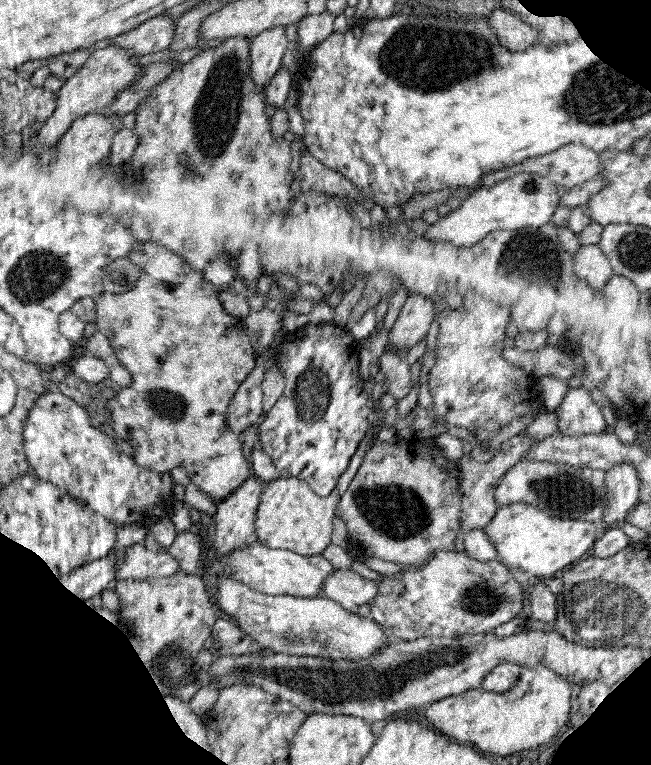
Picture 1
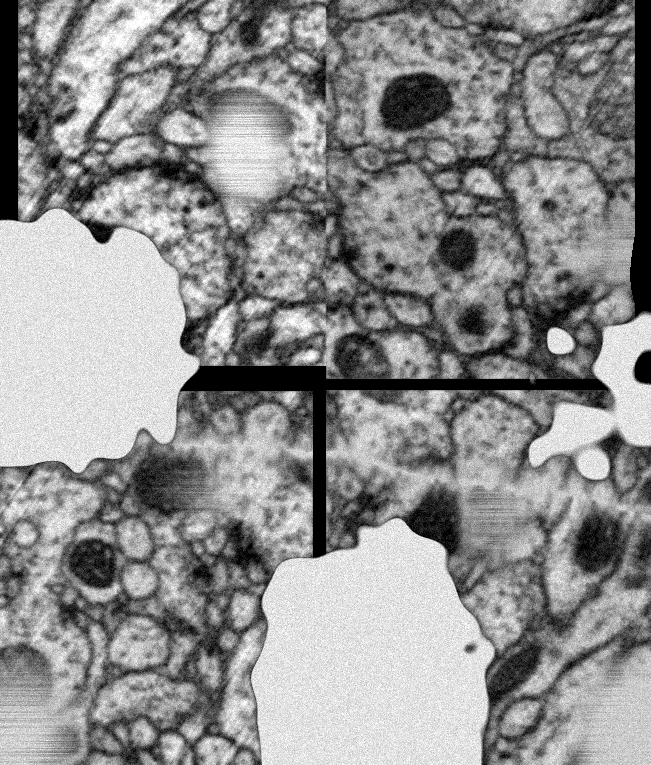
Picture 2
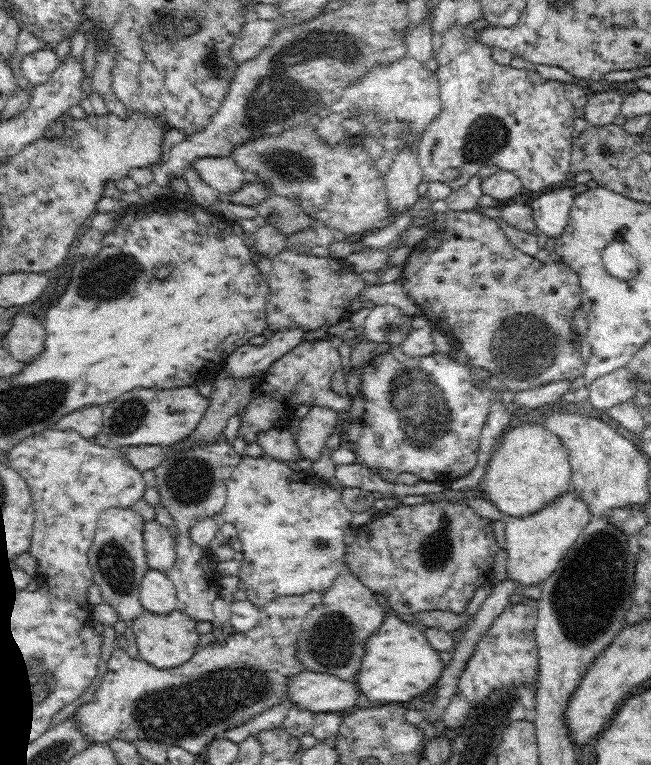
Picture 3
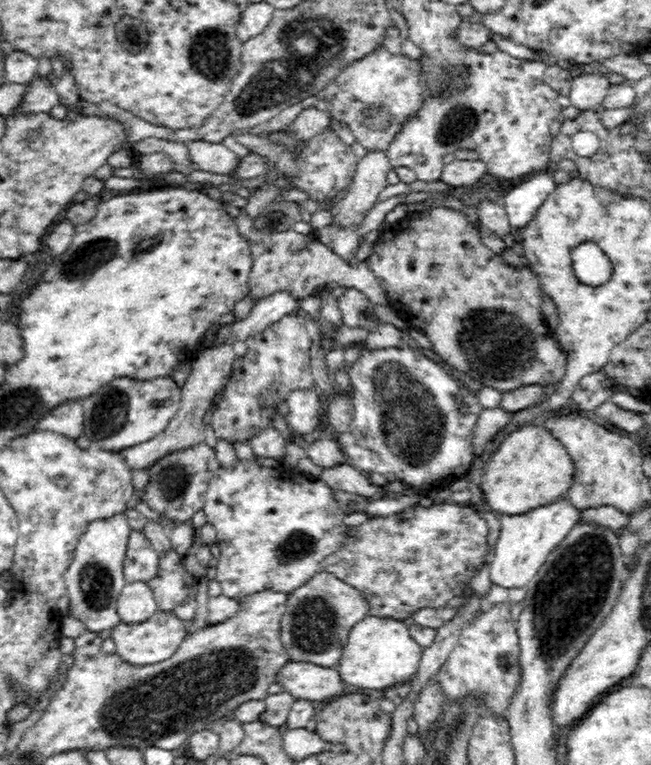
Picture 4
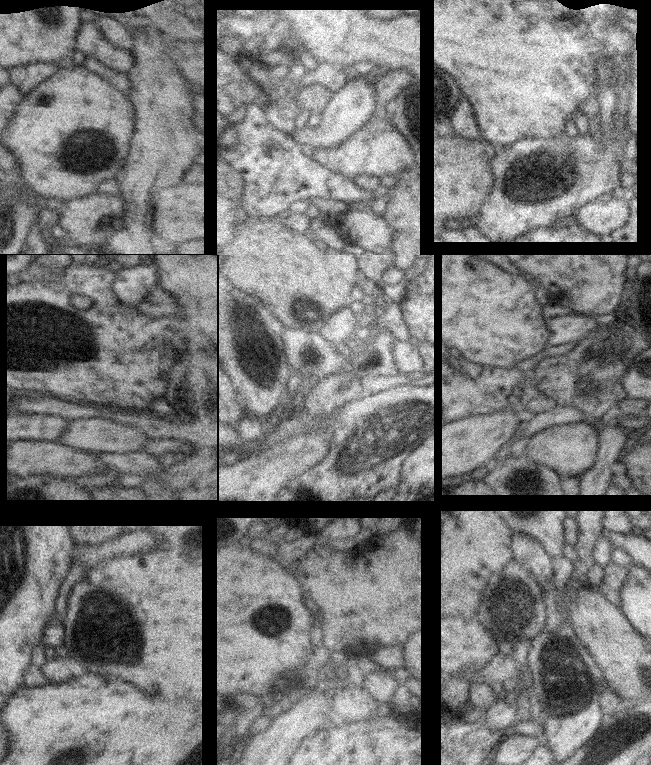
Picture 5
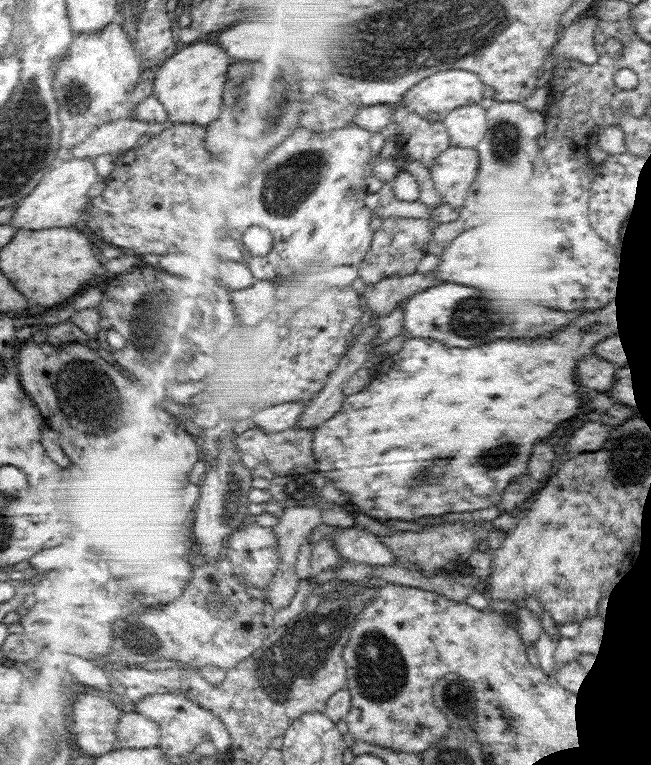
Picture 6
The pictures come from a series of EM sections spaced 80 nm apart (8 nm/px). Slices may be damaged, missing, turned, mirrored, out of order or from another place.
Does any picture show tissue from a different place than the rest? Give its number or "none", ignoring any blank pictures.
5

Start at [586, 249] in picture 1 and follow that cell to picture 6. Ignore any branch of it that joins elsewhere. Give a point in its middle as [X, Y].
[454, 169]

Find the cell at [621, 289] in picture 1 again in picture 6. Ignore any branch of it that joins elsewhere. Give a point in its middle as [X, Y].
[467, 127]

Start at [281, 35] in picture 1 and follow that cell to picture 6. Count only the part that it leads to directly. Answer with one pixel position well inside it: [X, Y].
[358, 544]

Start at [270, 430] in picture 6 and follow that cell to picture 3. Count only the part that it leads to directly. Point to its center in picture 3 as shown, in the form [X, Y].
[245, 360]

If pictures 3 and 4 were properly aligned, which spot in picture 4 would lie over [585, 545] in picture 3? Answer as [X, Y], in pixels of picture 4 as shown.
[576, 538]

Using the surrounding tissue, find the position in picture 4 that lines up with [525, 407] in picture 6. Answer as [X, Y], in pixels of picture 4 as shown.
[71, 308]

